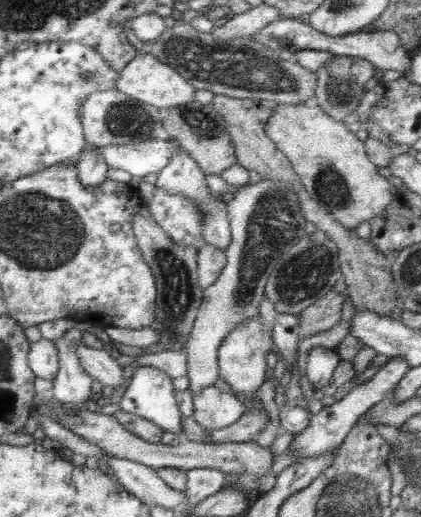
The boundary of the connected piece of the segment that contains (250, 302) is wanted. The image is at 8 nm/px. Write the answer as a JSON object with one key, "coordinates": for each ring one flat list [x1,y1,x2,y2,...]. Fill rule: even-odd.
{"coordinates":[[257,176,251,177,249,184,233,191,233,198,226,203,230,215,231,242,229,248,225,250,226,264,223,267,220,277,215,280,213,285,206,287,204,301,198,310,197,319,194,322,194,329,186,343,187,367,189,377,189,388,191,395,197,391,206,390,207,387,215,385,219,375,218,349,221,342,238,325,259,313,259,303,264,296,264,287,269,275,281,257,297,245,303,237,306,237,305,225,307,220,303,217,301,204,298,202,297,194,291,190,291,186,283,180,269,180]]}

